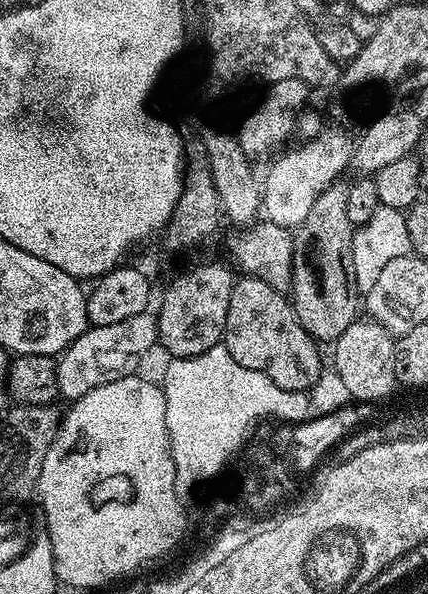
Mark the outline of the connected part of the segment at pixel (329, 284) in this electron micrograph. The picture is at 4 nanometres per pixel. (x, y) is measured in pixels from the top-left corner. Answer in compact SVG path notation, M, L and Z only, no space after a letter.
M346 178L329 185L295 237L291 305L298 322L318 342L337 341L344 329L357 321L360 312L353 260L356 228L347 212L351 188L351 181Z

